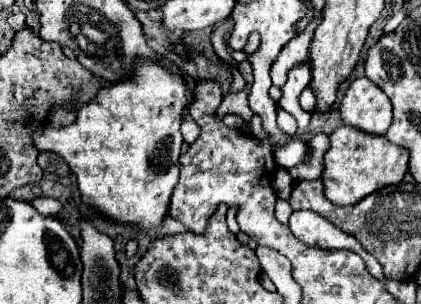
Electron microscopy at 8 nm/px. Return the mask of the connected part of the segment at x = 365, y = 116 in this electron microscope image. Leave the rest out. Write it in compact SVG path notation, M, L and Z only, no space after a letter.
M357 78L349 84L341 106L345 124L367 134L385 134L391 126L391 102L369 78Z

